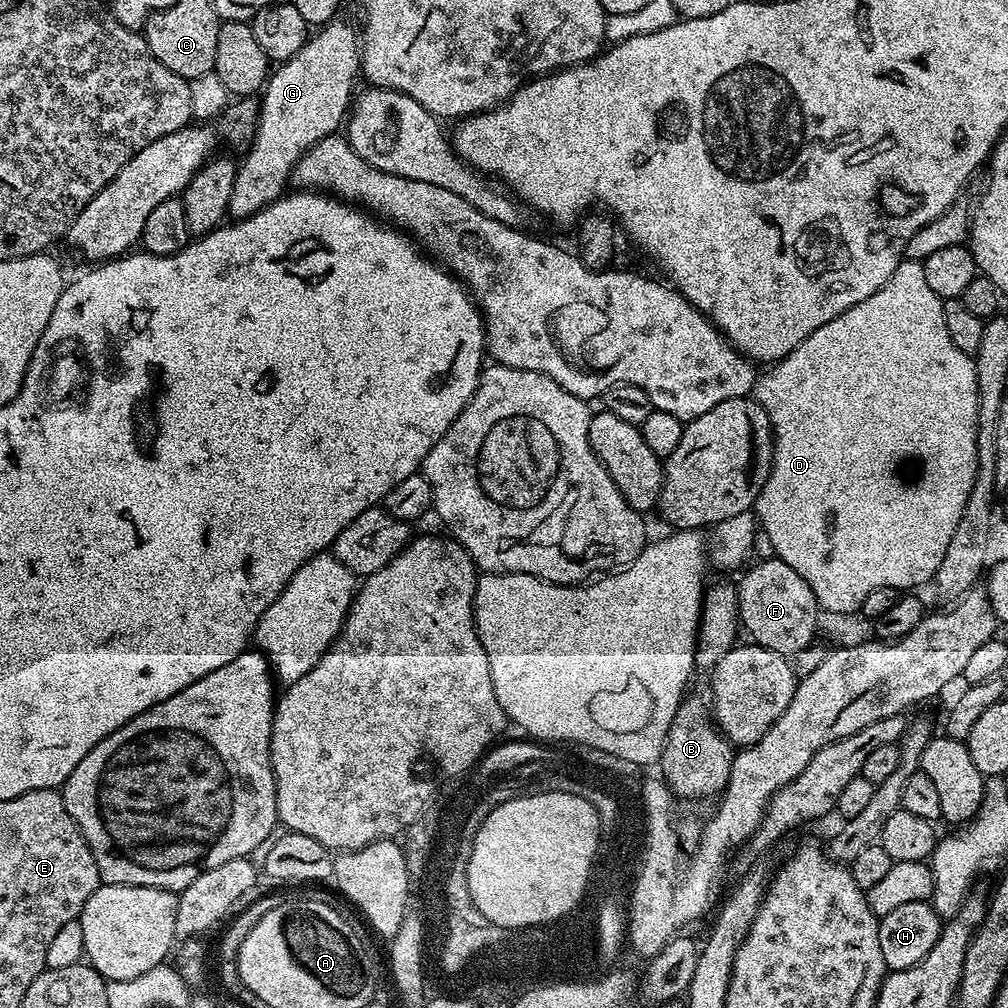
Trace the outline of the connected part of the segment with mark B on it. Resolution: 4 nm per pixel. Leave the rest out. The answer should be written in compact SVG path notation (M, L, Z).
M689 691L670 722L664 749L658 761L659 775L681 801L719 797L730 782L734 745L725 738L715 719L707 691Z

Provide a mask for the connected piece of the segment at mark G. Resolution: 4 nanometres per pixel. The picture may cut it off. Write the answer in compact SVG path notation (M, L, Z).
M342 18L332 19L329 24L323 25L319 29L320 32L317 34L309 35L307 42L302 46L302 50L298 50L298 54L294 54L294 58L290 58L289 60L283 61L279 65L280 68L271 73L268 77L267 84L264 85L262 89L262 95L258 100L258 115L256 118L256 132L252 136L252 143L248 145L246 151L243 153L244 161L241 159L239 163L236 165L236 177L234 178L234 190L230 190L230 202L228 203L228 216L231 217L233 221L237 220L245 220L246 218L250 218L257 212L258 210L262 210L267 204L272 204L275 200L280 199L281 196L285 195L286 187L285 184L289 181L289 178L292 175L292 168L298 162L298 158L302 158L302 154L307 148L310 146L314 146L318 143L322 138L326 138L327 136L333 135L337 131L336 128L345 123L346 117L350 112L350 105L354 100L354 91L352 92L352 87L356 84L356 76L361 75L360 70L360 49L358 47L358 28L356 28L352 24L347 24L346 21L342 20Z

